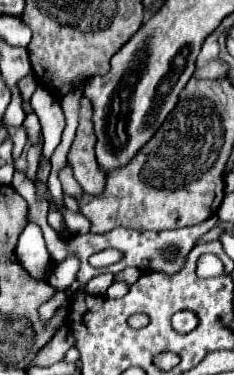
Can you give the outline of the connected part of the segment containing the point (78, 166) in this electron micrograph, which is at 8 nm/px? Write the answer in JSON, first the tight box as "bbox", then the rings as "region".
{"bbox":[68,96,104,196],"region":[[[86,96],[80,100],[78,130],[68,152],[68,162],[74,168],[74,178],[86,194],[98,196],[104,190],[104,172],[98,170],[98,160],[94,158],[94,124],[92,124],[92,106]]]}

